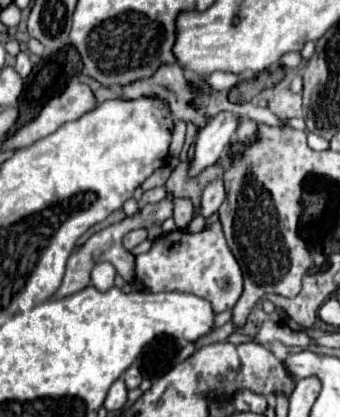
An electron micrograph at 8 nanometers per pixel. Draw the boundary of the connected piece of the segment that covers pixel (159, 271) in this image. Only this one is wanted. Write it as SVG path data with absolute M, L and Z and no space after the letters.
M219 220L195 234L177 228L153 240L151 250L139 254L135 260L135 278L151 292L187 292L205 298L211 302L215 314L231 310L243 294L241 266L225 242Z

